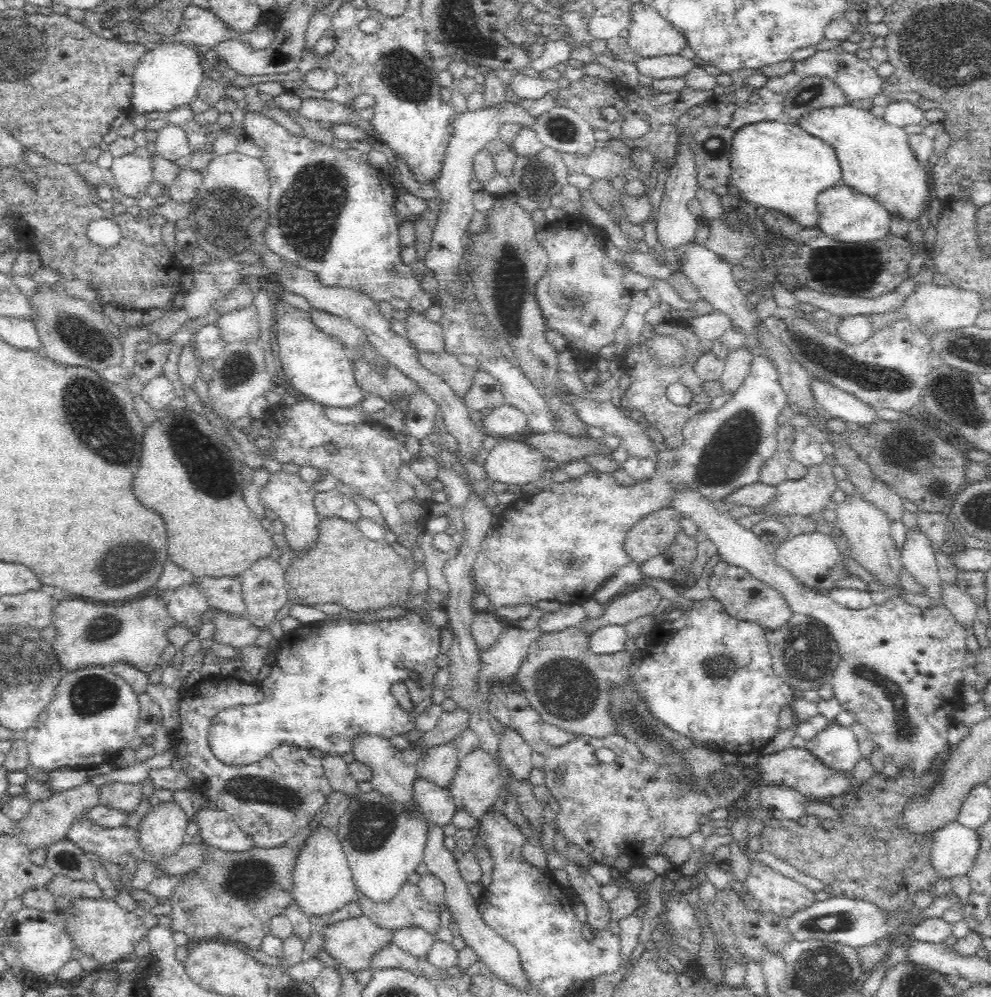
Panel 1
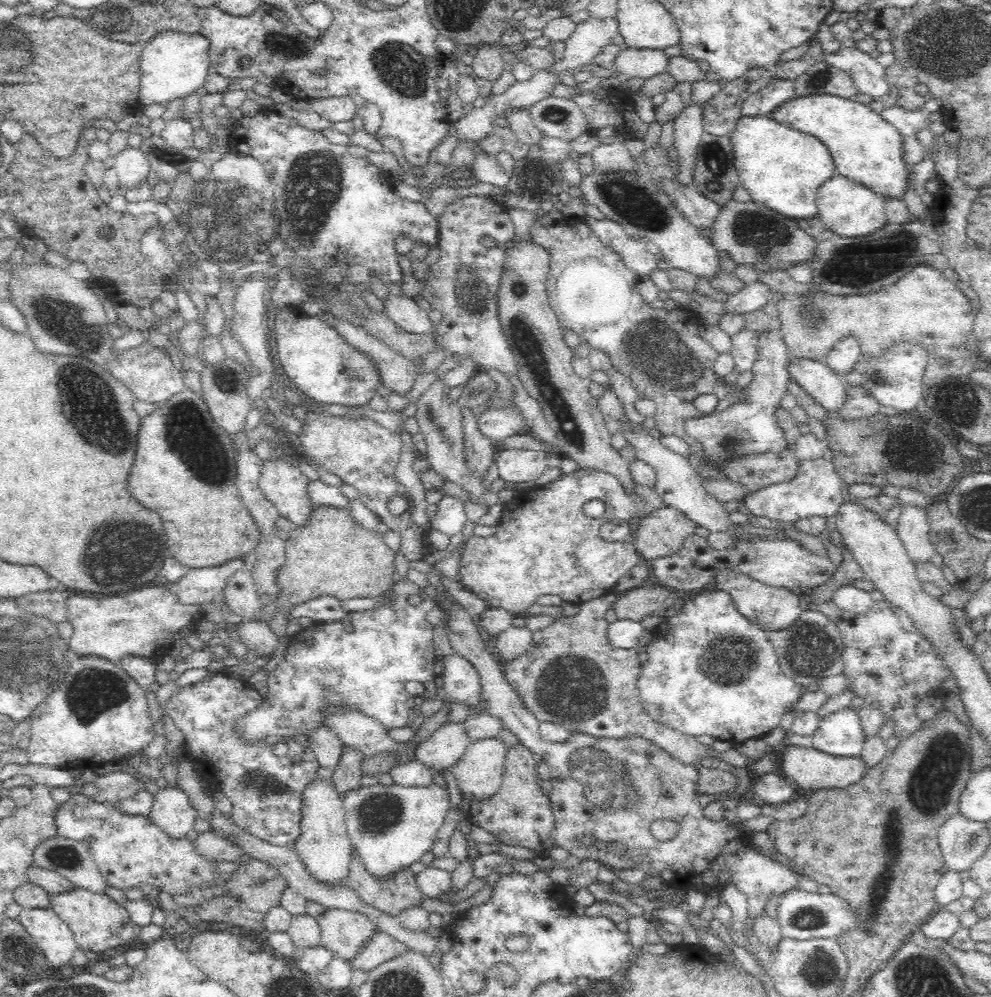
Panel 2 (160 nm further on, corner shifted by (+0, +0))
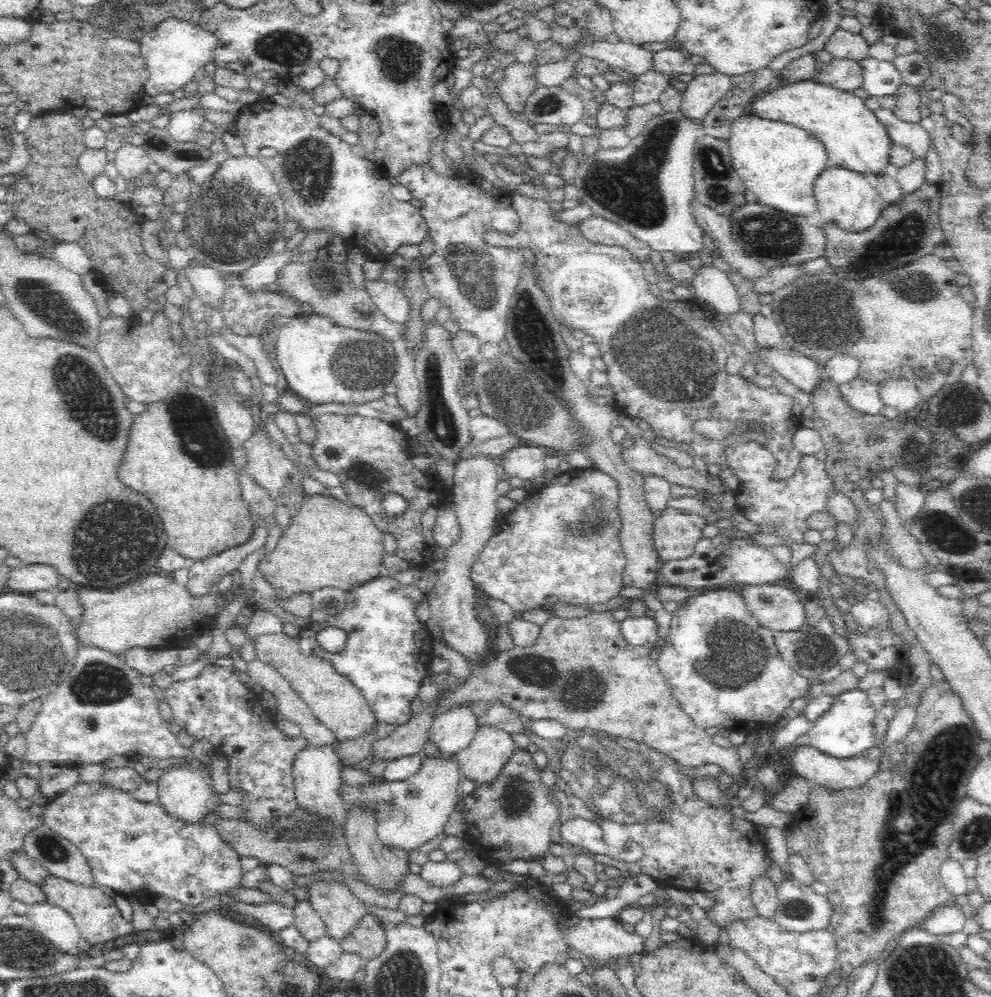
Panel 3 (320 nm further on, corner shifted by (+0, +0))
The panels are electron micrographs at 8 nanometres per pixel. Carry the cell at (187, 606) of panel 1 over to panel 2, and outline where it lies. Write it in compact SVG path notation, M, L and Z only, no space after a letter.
M244 558L232 560L222 566L214 568L190 569L186 576L182 576L176 583L174 595L178 598L178 605L196 606L218 600L223 594L227 578L236 569L244 566Z

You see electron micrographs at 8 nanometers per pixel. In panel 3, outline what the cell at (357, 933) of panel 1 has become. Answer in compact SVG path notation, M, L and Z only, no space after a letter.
M316 881L307 888L308 901L323 920L326 935L342 944L367 914L363 902L340 881Z

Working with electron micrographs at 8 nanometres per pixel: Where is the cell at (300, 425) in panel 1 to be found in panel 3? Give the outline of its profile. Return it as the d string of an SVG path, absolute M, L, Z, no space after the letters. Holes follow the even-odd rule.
M337 413L320 414L313 418L316 438L309 444L311 461L316 468L334 473L348 495L349 504L364 511L381 532L394 535L398 548L395 555L410 565L421 564L432 554L423 538L422 512L431 505L443 502L442 486L426 480L425 473L416 469L410 461L411 440L396 424L382 419ZM384 494L402 494L409 501L409 510L402 517L392 518L382 509Z

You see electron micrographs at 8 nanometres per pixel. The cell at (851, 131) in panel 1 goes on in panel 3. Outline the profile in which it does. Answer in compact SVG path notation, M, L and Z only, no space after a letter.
M818 81L788 82L784 88L776 88L762 97L756 97L751 102L749 113L763 119L778 120L780 123L790 124L814 136L826 148L828 166L845 168L872 179L878 174L885 174L888 164L891 164L890 150L892 150L893 141L886 126L879 122L874 111L866 106L864 99L853 95L853 93Z

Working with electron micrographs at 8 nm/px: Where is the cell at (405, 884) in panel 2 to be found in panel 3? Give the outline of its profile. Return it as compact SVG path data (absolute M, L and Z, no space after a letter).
M348 808L347 820L343 828L345 837L345 848L349 854L349 864L353 868L353 874L360 882L370 884L378 892L396 892L402 888L404 878L410 874L408 869L409 854L397 848L383 848L375 840L374 830L376 828L375 814L369 808Z

